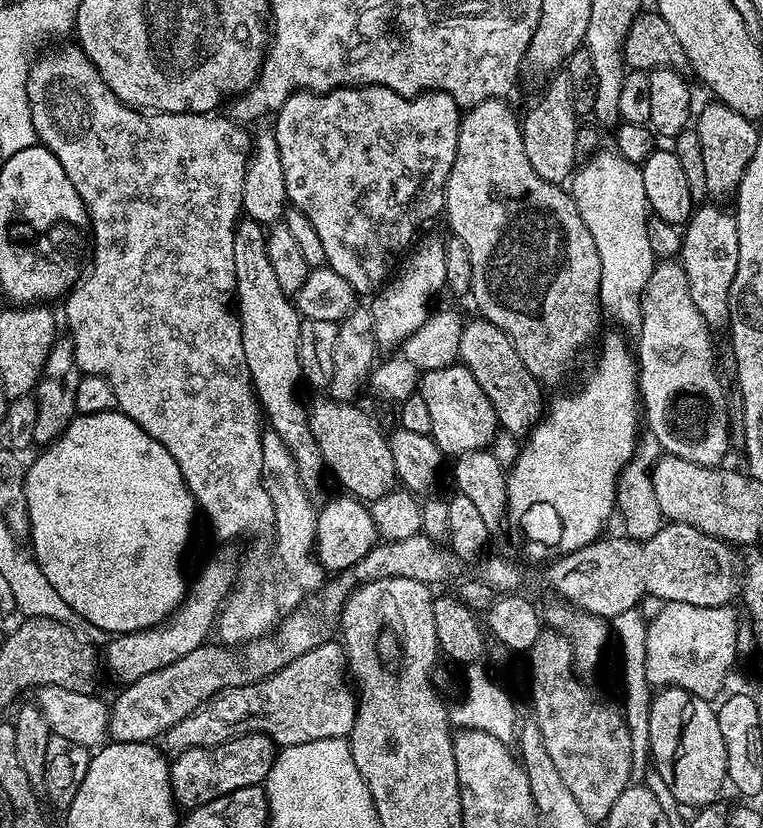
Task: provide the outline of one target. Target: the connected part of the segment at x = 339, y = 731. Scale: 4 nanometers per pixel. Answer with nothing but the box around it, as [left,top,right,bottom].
[162,640,357,754]

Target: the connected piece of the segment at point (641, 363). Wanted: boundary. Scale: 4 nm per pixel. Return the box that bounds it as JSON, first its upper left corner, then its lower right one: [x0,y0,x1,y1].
[634,259,729,468]

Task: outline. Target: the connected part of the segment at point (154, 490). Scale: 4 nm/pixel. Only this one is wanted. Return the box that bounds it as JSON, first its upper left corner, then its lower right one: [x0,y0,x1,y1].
[24,412,198,634]

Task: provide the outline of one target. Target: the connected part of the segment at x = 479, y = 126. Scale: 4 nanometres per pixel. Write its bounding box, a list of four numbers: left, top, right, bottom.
[444,99,602,385]

